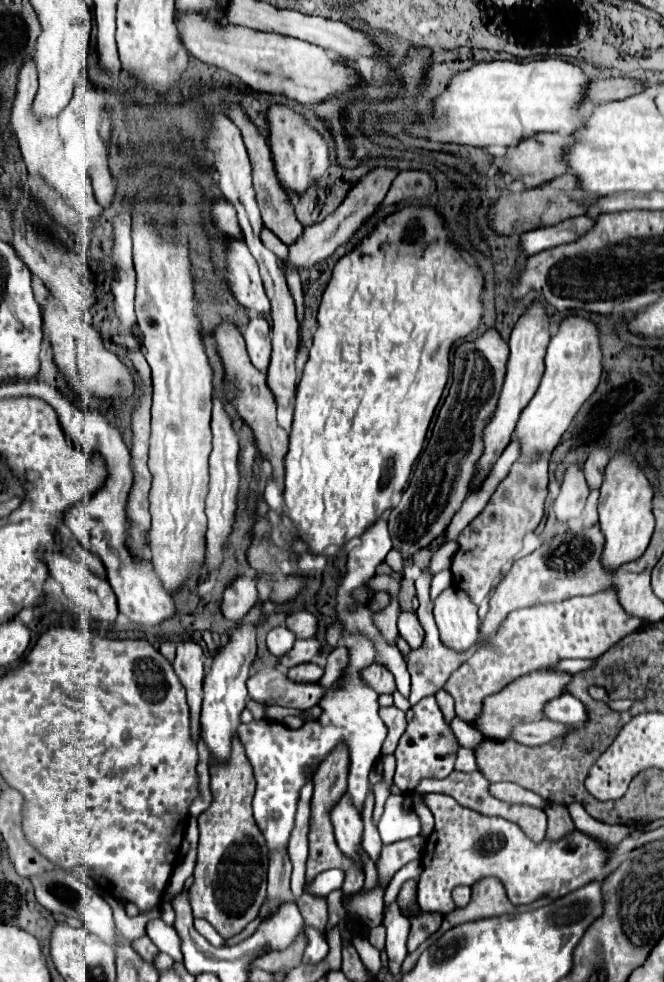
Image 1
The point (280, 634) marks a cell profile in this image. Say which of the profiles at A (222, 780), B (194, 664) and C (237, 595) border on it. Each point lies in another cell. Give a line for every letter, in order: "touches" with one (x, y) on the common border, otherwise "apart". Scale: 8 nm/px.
A: apart
B: apart
C: apart

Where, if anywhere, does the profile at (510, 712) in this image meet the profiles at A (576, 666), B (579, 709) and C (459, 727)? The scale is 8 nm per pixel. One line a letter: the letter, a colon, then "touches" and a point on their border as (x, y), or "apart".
A: touches (564, 670)
B: touches (551, 700)
C: touches (479, 731)

